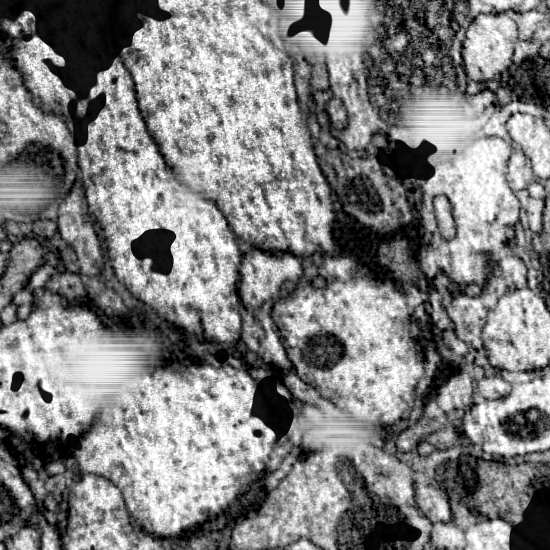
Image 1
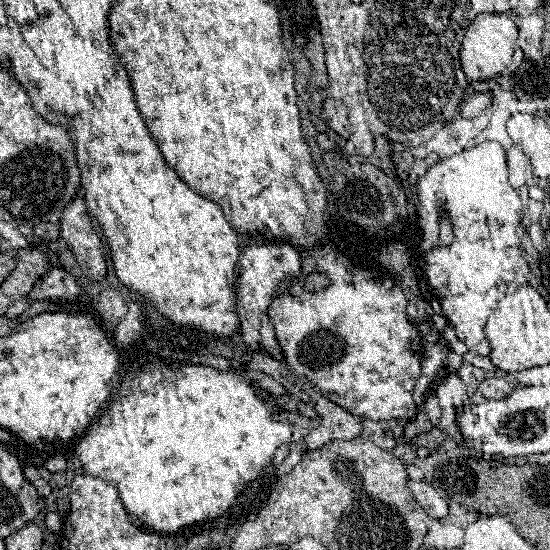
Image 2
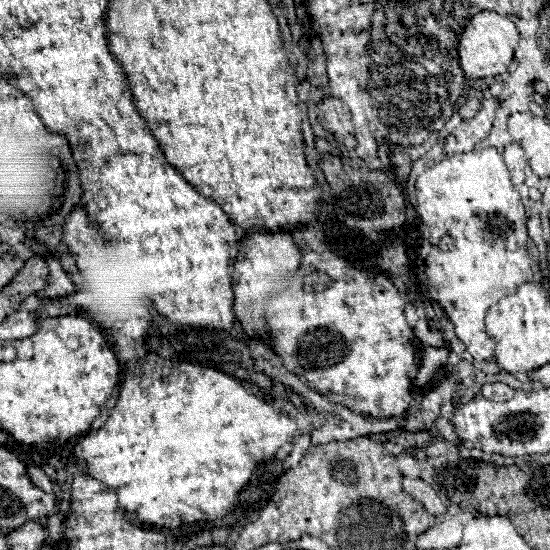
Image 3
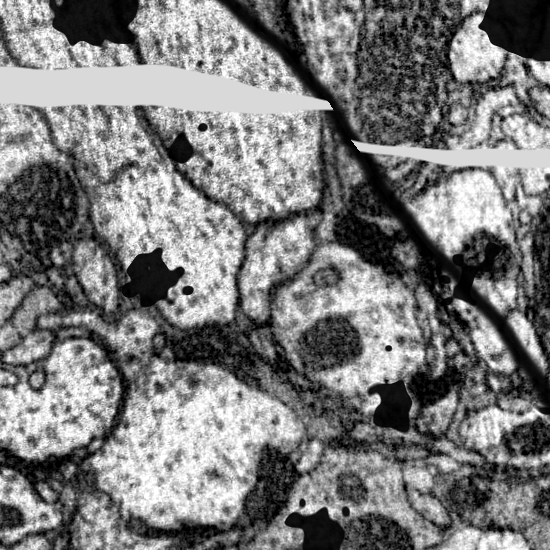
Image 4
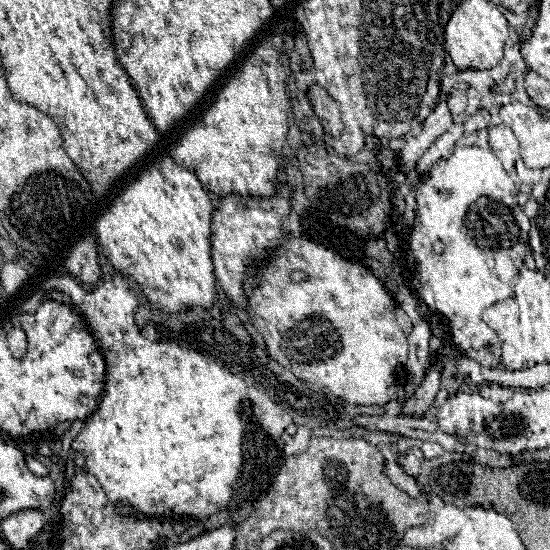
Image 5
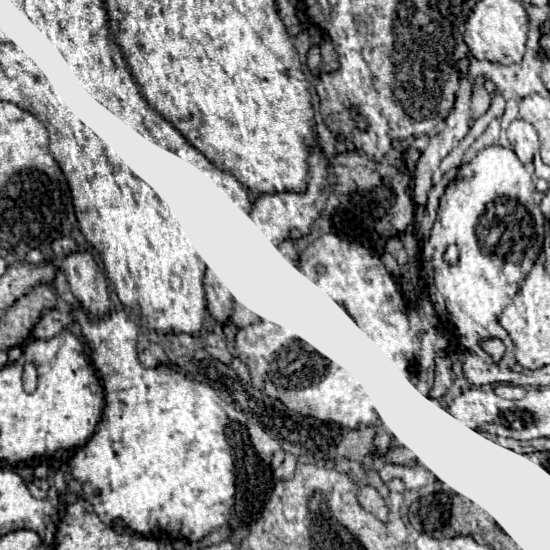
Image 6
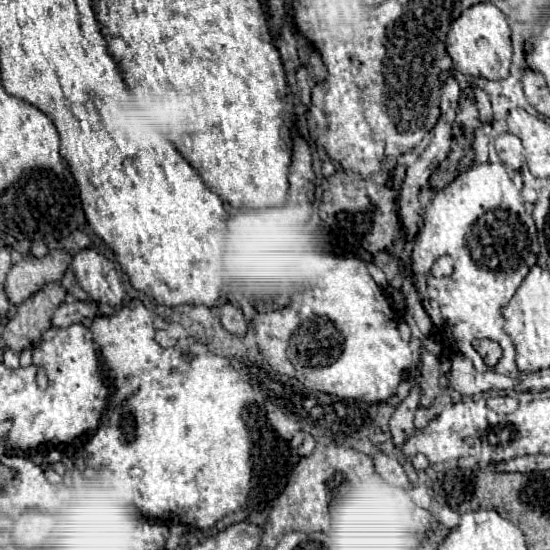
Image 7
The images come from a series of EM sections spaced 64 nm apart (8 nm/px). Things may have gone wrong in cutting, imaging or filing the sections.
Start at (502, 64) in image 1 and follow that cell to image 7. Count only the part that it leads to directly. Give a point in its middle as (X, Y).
(480, 43)

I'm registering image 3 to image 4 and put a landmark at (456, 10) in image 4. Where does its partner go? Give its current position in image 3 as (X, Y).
(464, 5)

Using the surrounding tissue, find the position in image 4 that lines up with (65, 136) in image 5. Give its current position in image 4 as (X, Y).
(59, 134)

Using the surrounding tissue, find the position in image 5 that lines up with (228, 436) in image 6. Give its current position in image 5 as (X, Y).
(237, 411)

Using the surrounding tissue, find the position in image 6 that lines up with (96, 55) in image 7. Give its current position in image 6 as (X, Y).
(104, 47)

